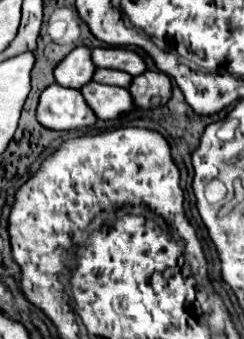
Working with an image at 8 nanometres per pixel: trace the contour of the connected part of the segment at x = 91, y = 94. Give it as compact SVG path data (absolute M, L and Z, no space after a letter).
M88 83L80 89L84 95L84 101L88 107L92 107L94 115L102 121L116 119L122 113L128 113L134 109L132 97L128 89L124 87L112 87L112 85L100 85L100 83Z

